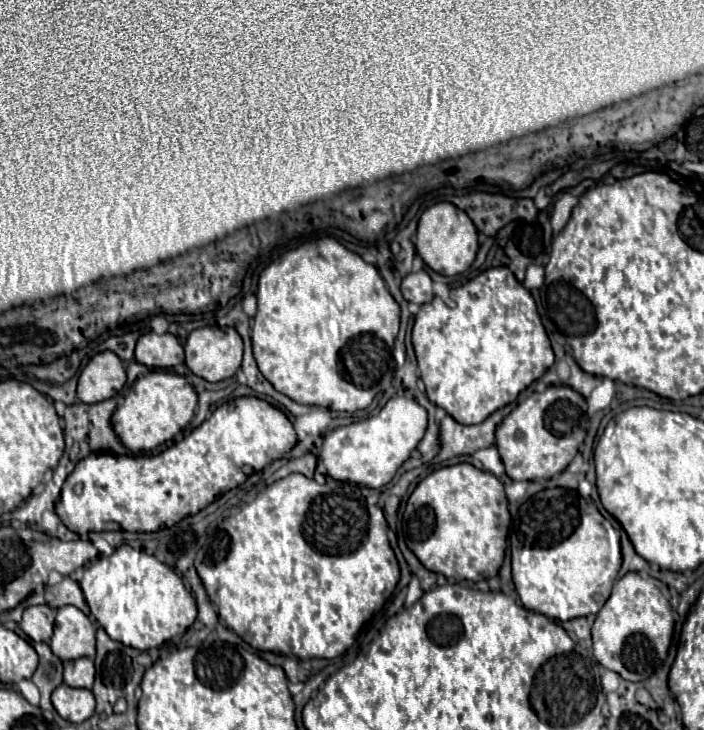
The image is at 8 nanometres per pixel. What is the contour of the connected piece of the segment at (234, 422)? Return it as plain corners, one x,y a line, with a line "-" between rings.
238,397
230,403
220,405
200,427
186,435
180,443
164,449
158,455
150,457
126,457
126,455
108,455
92,453
88,459
82,459
72,475
68,475
60,503
56,507
62,523
76,531
78,535
90,531
160,531
172,527
188,515
196,515
206,505
220,499
226,491
242,485
250,473
262,471
272,461
284,457
298,443
298,435
290,419
274,405
258,397

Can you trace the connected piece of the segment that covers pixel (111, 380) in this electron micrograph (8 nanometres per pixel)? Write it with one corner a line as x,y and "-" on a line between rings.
102,351
90,359
78,379
78,397
82,403
98,403
114,397
126,383
126,369
112,351

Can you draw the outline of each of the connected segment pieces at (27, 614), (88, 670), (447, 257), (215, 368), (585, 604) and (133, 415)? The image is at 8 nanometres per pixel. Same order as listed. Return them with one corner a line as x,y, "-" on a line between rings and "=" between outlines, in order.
36,605
28,607
24,611
24,619
20,623
20,629
32,639
50,643
52,629
54,629
54,611
48,605
=
88,657
64,663
64,683
68,687
90,689
94,683
94,663
=
436,203
428,207
418,221
416,251
424,263
440,275
458,275
464,273
478,253
478,231
470,217
464,211
458,211
452,203
=
214,325
214,327
194,329
188,335
184,349
186,349
186,365
190,367
190,371
210,383
218,383
222,379
234,377
242,365
242,339
234,327
=
544,489
530,497
526,505
518,509
518,515
510,527
510,551
512,551
512,579
522,605
530,611
542,613
556,621
568,621
598,613
608,601
618,569
622,565
619,532
605,519
596,506
588,503
570,489
=
152,371
144,379
138,379
124,397
124,403
112,415
112,427
122,445
134,453
152,451
172,441
192,419
196,409
196,391
180,375
168,371

